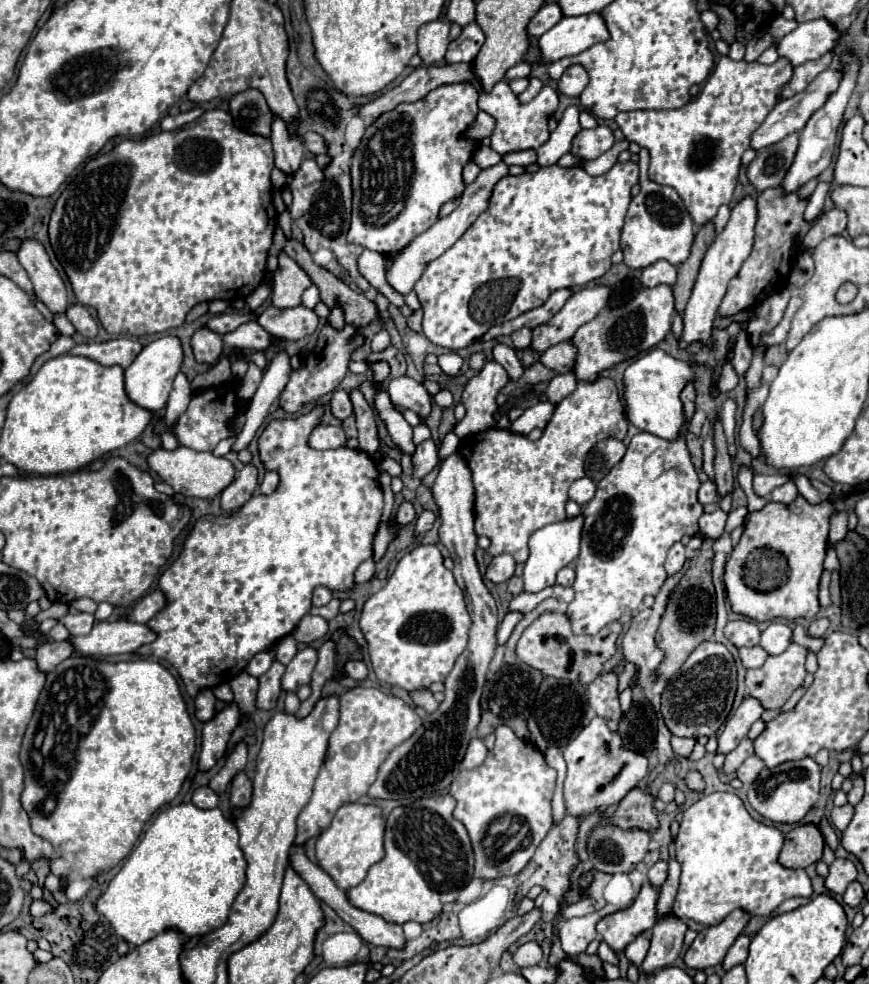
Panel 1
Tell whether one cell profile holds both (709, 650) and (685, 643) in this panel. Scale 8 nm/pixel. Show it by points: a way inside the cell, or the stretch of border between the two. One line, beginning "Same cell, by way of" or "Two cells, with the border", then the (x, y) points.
Two cells, with the border (668, 679), (672, 678), (680, 670), (684, 661), (688, 659), (692, 651), (700, 643), (713, 640)

